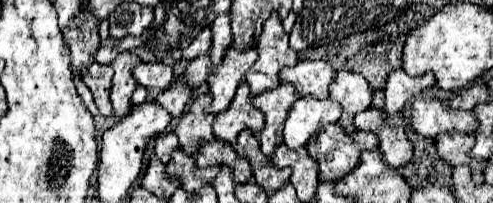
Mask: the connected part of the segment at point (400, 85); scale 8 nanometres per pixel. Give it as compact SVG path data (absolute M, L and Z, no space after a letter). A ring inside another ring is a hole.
M403 69L393 71L387 79L387 87L385 87L385 113L391 117L399 111L403 111L405 103L419 95L423 89L433 87L436 79L433 73L425 73L422 76L412 77L407 75Z

